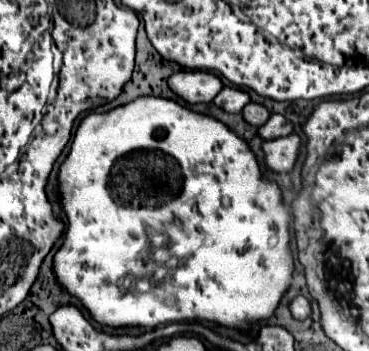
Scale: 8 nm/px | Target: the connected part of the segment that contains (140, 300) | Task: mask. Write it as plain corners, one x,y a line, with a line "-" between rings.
139,96
123,106
115,106
109,112
103,112
103,114
91,112
89,116
85,116
75,132
67,158
59,166
57,194
59,194
59,206
67,216
67,232
61,248
53,256
53,274
59,286
67,290
71,296
75,296
77,300
81,300
91,320
95,320
101,326
157,328
169,322
207,320
225,328
247,332
251,330
253,324
261,320
269,320
275,314
283,294
291,286
291,278
295,270
293,254
291,254
291,234
289,234
291,214
283,204
283,194
279,184
265,176
263,168
257,162
255,152
241,136
229,130
229,126
225,126
213,116
193,112
171,98

